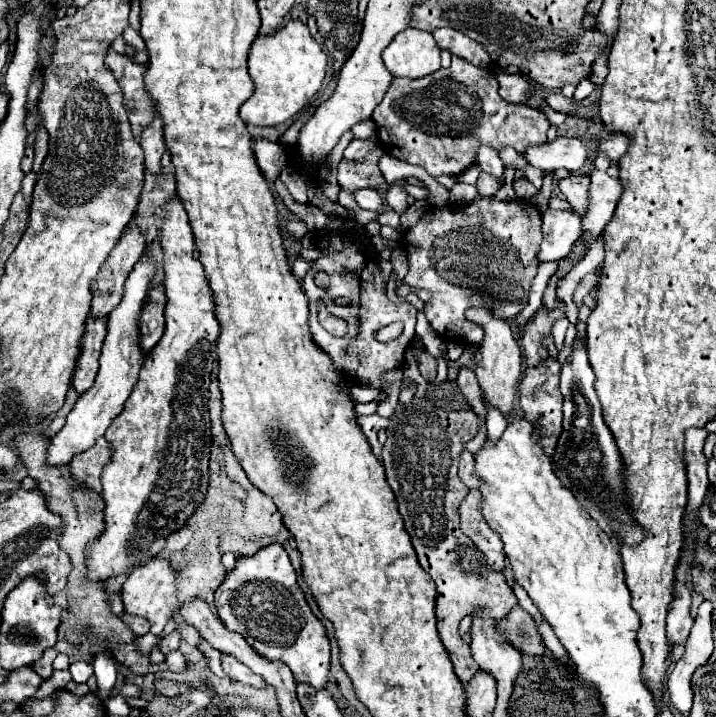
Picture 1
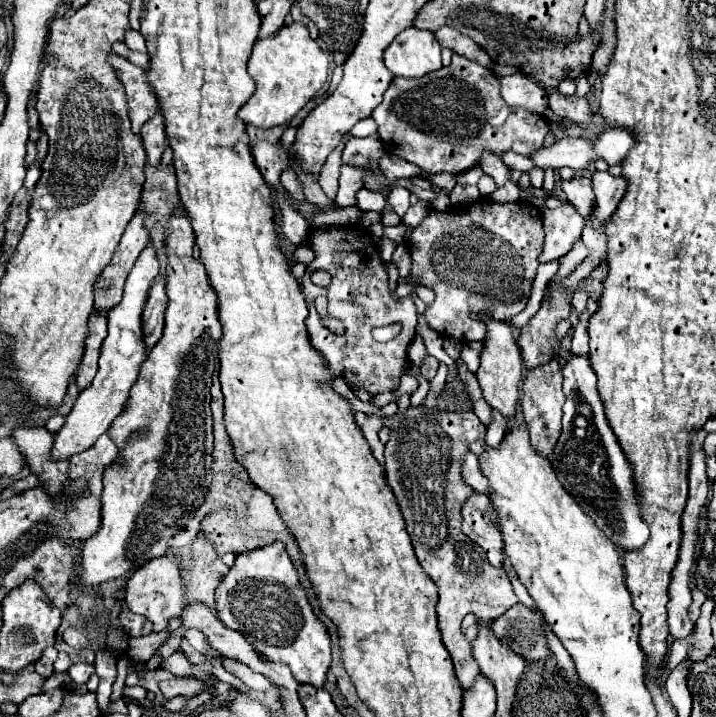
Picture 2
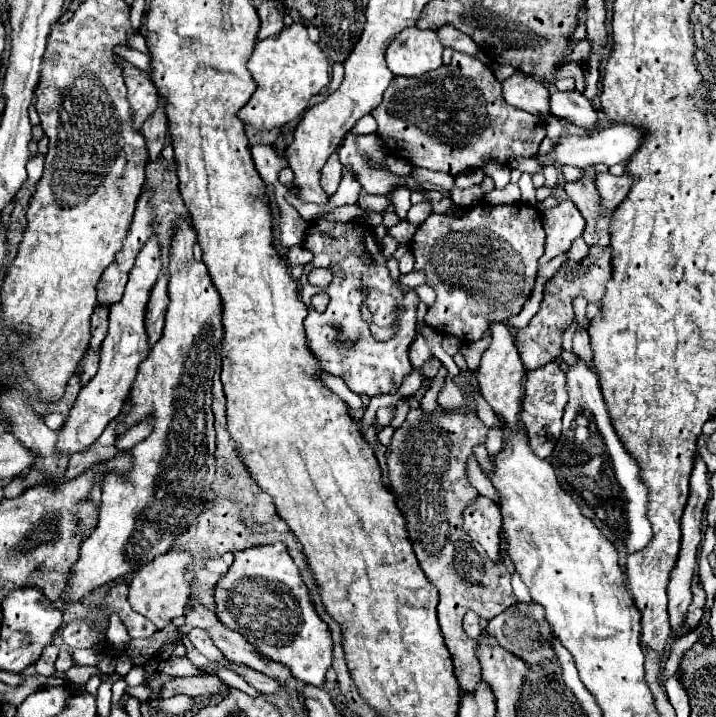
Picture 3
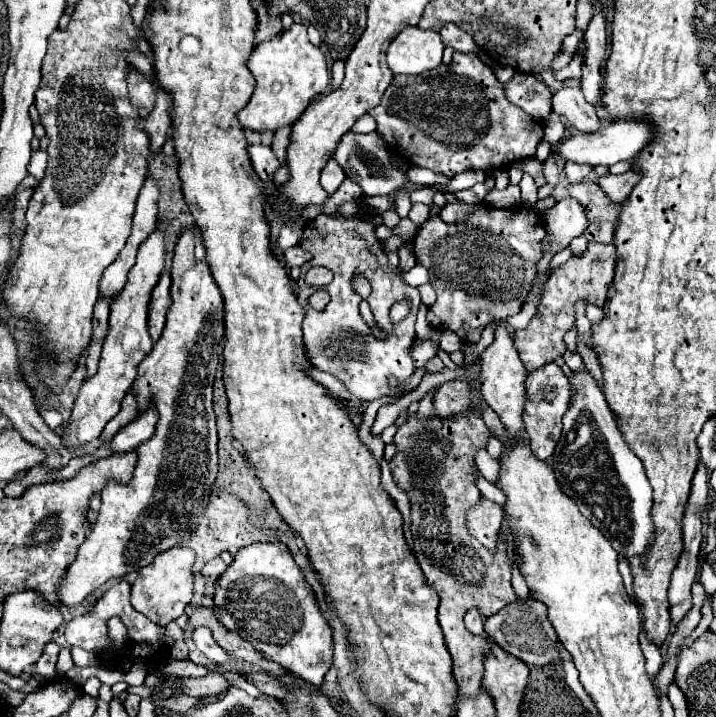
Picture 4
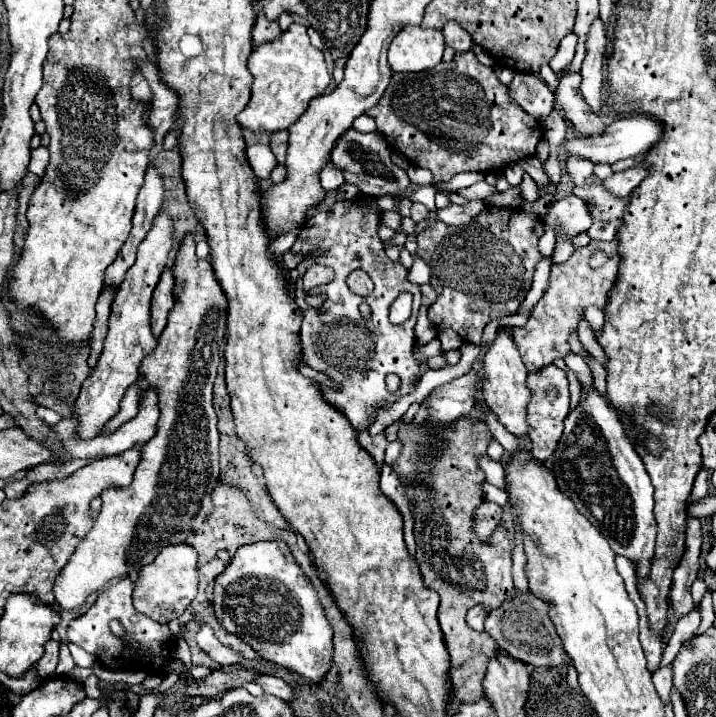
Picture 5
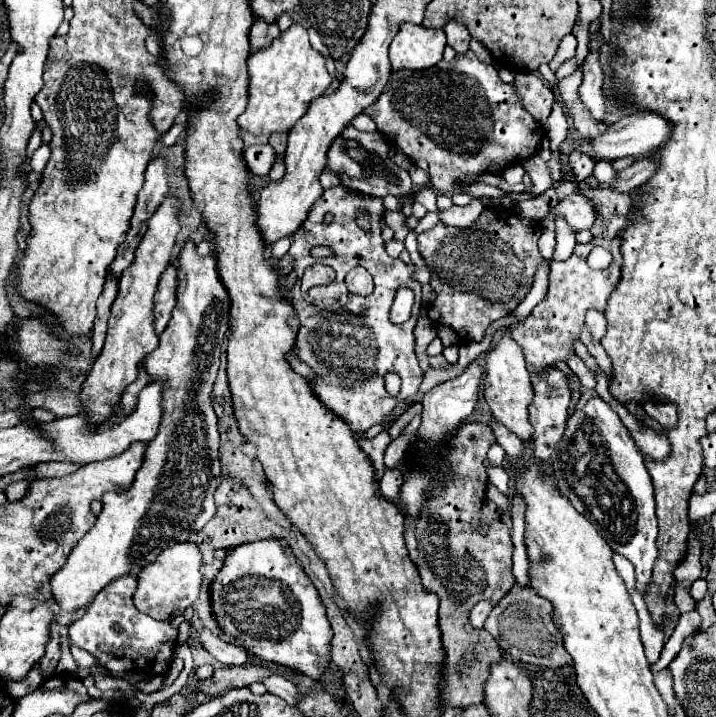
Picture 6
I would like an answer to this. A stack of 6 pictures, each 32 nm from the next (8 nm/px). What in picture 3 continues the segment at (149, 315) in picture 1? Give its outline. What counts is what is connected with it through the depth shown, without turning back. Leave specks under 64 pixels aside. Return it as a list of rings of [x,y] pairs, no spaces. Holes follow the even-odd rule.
[[[160,274],[158,282],[152,288],[150,302],[148,302],[148,336],[150,336],[152,344],[158,342],[160,336],[162,336],[164,316],[166,316],[168,304],[170,304],[170,298],[168,298],[168,274]]]

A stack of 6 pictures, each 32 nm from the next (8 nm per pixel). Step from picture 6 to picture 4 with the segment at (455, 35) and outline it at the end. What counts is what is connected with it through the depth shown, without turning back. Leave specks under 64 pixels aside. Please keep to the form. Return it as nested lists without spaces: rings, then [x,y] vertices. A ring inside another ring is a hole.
[[[452,22],[444,24],[442,30],[440,30],[440,34],[442,34],[444,44],[446,46],[452,46],[456,52],[476,52],[478,50],[478,46],[474,44],[472,36],[468,36],[462,28],[458,28]]]

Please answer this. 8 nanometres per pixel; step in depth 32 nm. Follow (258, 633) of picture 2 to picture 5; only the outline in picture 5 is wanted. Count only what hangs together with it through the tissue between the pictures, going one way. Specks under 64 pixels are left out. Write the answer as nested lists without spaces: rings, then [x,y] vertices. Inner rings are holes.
[[[276,540],[246,544],[234,552],[234,556],[230,558],[224,572],[218,574],[214,580],[212,610],[214,610],[216,618],[220,620],[220,626],[226,632],[244,640],[246,644],[250,644],[252,650],[262,660],[284,666],[316,684],[322,682],[324,674],[332,666],[332,626],[326,620],[318,594],[316,594],[312,582],[302,572],[302,568],[296,564],[296,560]],[[266,580],[272,580],[272,584],[266,584]],[[262,622],[264,622],[264,626],[262,626]],[[266,626],[270,628],[270,636],[262,634]]]

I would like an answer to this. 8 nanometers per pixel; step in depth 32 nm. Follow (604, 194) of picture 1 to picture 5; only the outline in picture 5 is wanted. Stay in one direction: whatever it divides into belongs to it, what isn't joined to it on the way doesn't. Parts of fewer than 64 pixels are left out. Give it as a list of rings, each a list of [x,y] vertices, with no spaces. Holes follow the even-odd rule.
[[[640,162],[640,164],[628,168],[628,170],[620,172],[620,174],[614,174],[612,178],[604,180],[604,186],[606,186],[610,192],[614,192],[616,196],[624,198],[624,196],[630,196],[632,190],[634,190],[648,174],[650,174],[648,164]]]

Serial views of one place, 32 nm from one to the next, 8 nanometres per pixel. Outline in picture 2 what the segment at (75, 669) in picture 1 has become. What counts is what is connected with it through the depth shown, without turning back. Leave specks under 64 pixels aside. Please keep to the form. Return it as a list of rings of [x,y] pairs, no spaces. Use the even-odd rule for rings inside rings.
[[[76,662],[76,664],[70,666],[68,674],[70,674],[72,682],[76,682],[76,684],[86,684],[88,678],[94,674],[94,666],[84,664],[84,662]]]

